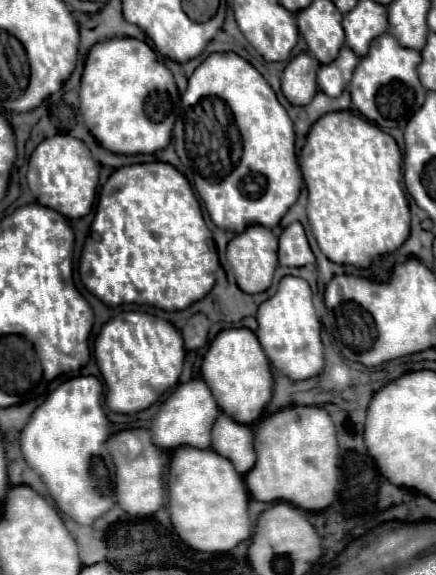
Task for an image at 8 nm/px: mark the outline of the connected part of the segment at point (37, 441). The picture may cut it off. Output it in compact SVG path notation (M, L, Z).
M93 375L63 381L33 411L19 437L27 465L43 479L57 507L79 525L91 525L115 503L113 497L99 495L91 481L91 459L105 451L109 437L109 419L101 407L101 391L103 385Z

